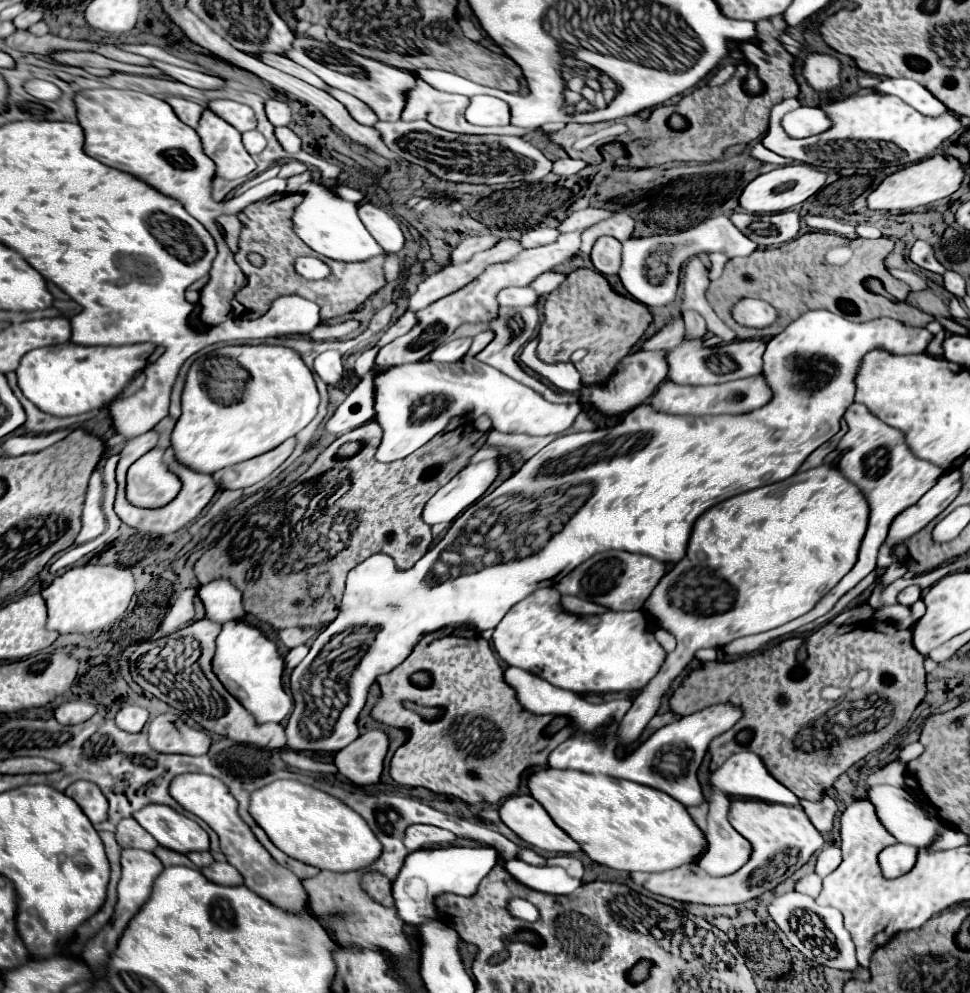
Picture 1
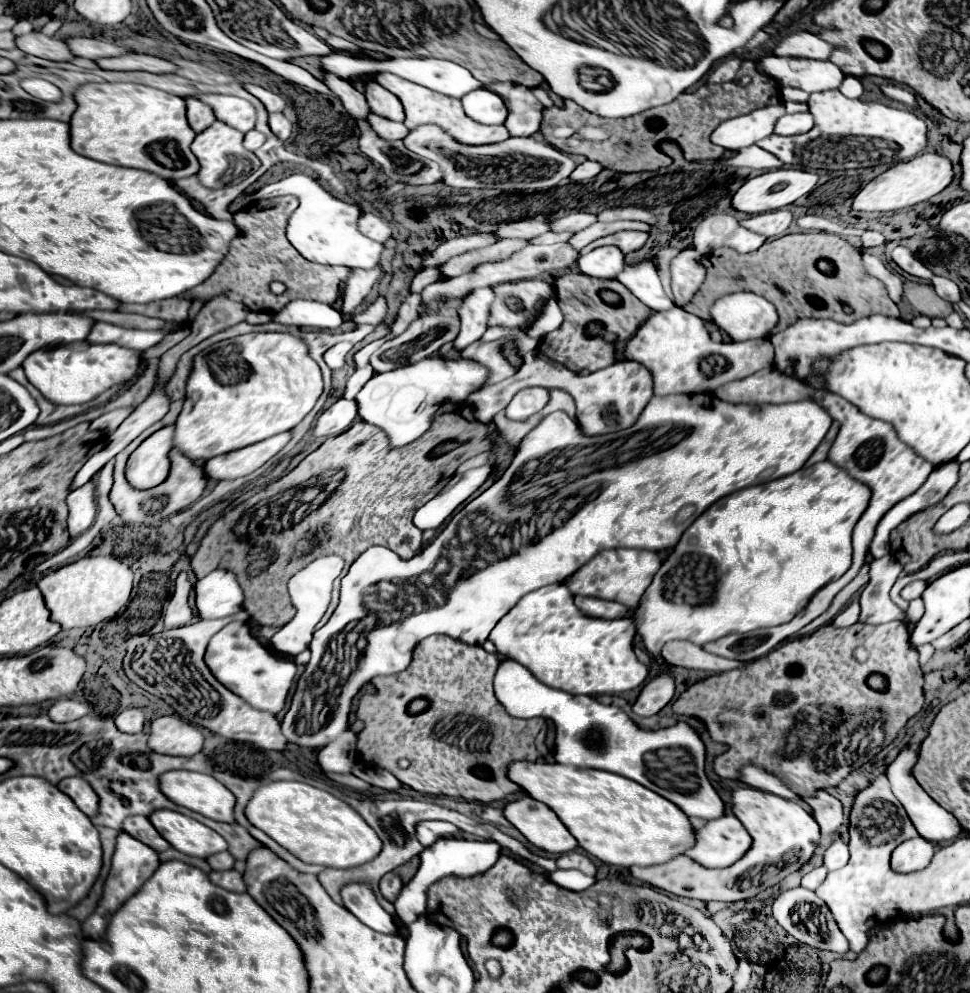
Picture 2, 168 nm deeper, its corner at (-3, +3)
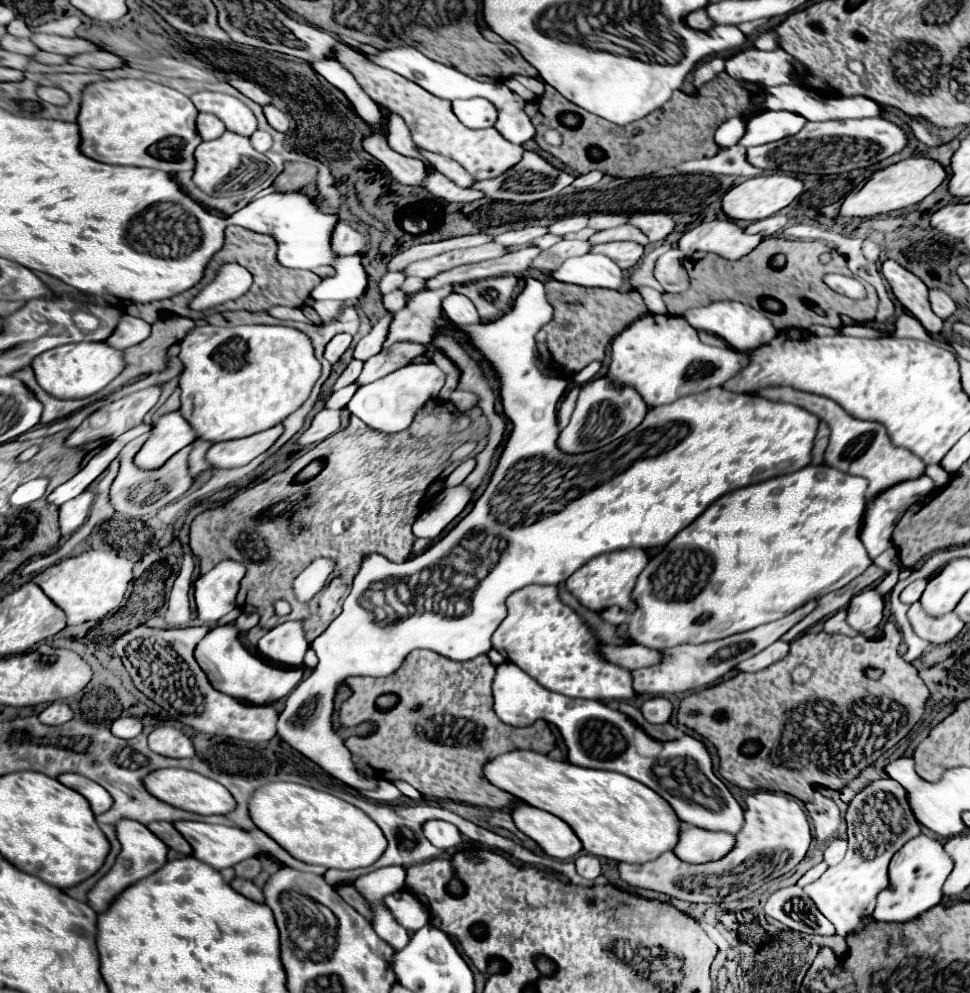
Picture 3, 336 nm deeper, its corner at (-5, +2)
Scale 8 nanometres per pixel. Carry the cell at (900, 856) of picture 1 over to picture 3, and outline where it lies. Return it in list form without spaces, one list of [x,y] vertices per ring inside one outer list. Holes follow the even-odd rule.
[[[919,834],[909,840],[889,864],[889,886],[877,896],[877,906],[873,910],[873,920],[879,922],[907,922],[917,918],[921,912],[933,908],[943,898],[943,884],[953,870],[953,860],[943,850],[943,844],[935,838]]]

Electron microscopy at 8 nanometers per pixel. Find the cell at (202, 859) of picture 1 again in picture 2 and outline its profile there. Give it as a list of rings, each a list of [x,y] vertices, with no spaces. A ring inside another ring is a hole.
[[[221,851],[217,855],[209,855],[207,857],[207,863],[211,865],[211,869],[217,869],[217,871],[225,871],[225,869],[231,869],[233,867],[233,857],[227,853],[227,851]]]

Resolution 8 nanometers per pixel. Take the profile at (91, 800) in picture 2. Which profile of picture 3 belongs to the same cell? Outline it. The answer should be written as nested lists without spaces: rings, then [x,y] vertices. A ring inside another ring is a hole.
[[[67,772],[67,774],[57,776],[57,780],[61,780],[65,786],[69,786],[69,788],[73,788],[75,792],[79,792],[81,796],[85,796],[85,798],[89,800],[91,810],[93,810],[95,814],[103,814],[103,812],[107,812],[107,810],[113,806],[111,794],[109,794],[103,786],[95,784],[93,780],[87,780],[85,776],[79,776],[79,774],[75,774],[75,772]]]

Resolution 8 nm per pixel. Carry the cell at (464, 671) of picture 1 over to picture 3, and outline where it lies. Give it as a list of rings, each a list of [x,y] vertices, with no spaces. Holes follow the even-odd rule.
[[[415,650],[407,656],[407,660],[403,660],[399,670],[387,678],[355,678],[355,676],[347,678],[345,684],[353,690],[353,694],[339,708],[341,726],[347,728],[361,722],[375,724],[373,734],[365,738],[353,736],[345,742],[345,746],[353,754],[355,766],[375,778],[383,778],[389,782],[403,780],[413,788],[417,788],[423,796],[435,796],[435,798],[455,800],[455,802],[493,808],[493,810],[503,810],[513,806],[517,798],[487,782],[483,776],[483,766],[487,764],[487,760],[493,760],[495,756],[513,750],[535,750],[541,754],[549,754],[555,746],[555,736],[549,724],[541,720],[527,728],[513,728],[501,722],[493,712],[493,696],[491,696],[493,676],[495,676],[495,666],[485,654],[469,662],[451,662],[443,656],[437,656],[435,652]],[[383,694],[397,696],[397,704],[387,712],[375,706],[375,700]]]

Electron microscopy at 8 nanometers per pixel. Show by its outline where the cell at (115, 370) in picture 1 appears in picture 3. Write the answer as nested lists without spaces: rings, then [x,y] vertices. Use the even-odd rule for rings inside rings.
[[[79,342],[79,344],[67,344],[57,346],[53,350],[47,350],[39,354],[33,360],[33,370],[37,384],[55,398],[85,398],[101,388],[105,388],[113,378],[117,378],[125,366],[123,352],[117,348],[111,348],[105,342]]]

